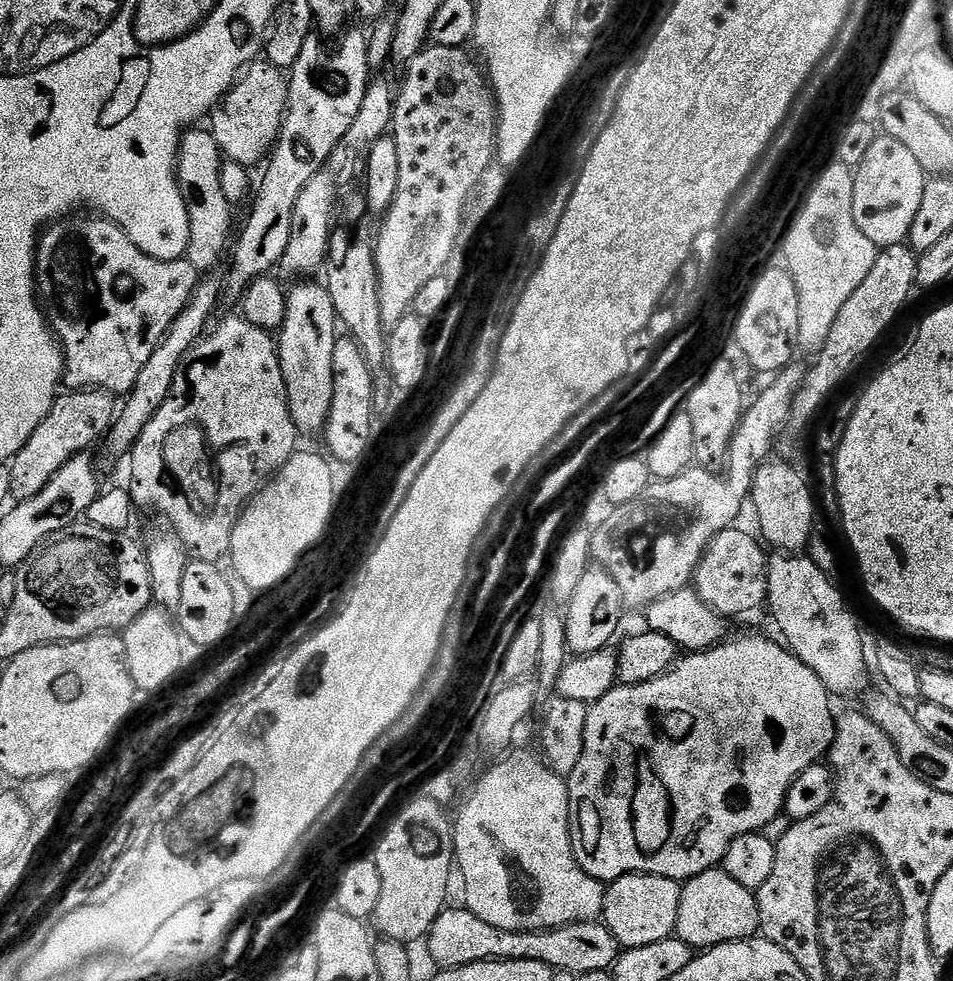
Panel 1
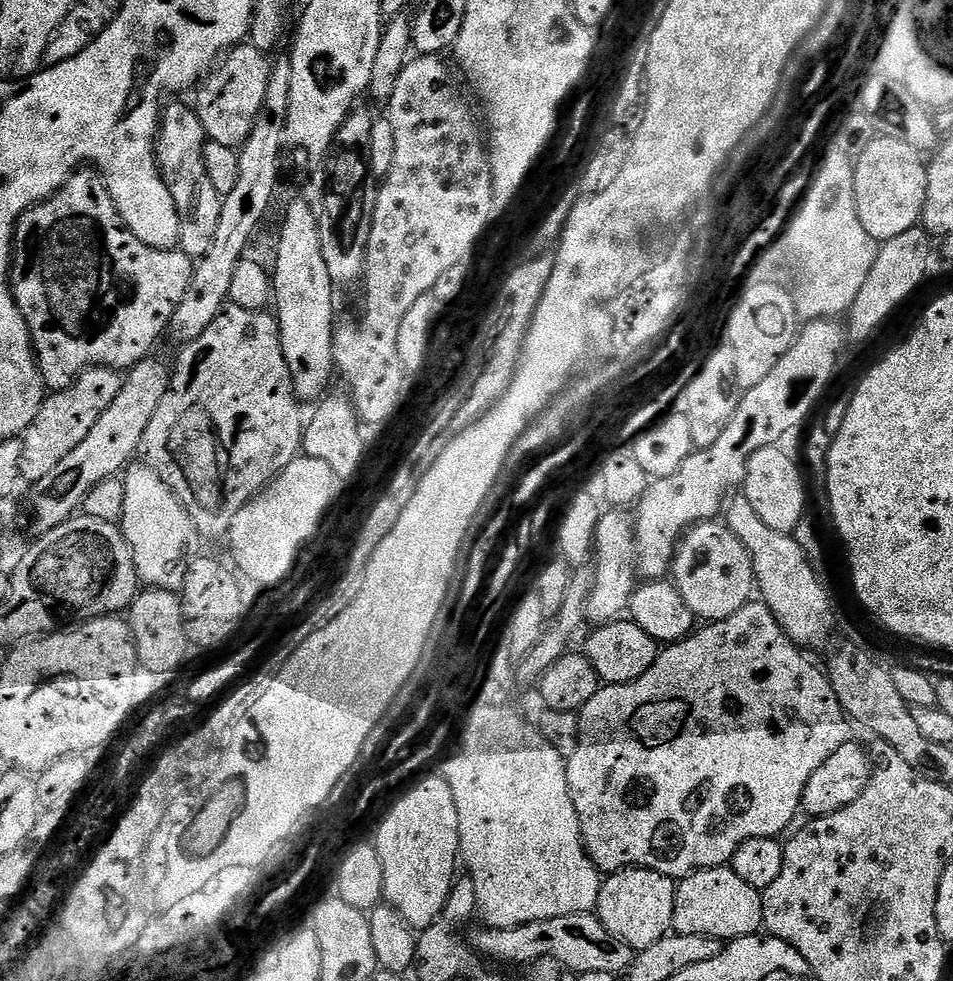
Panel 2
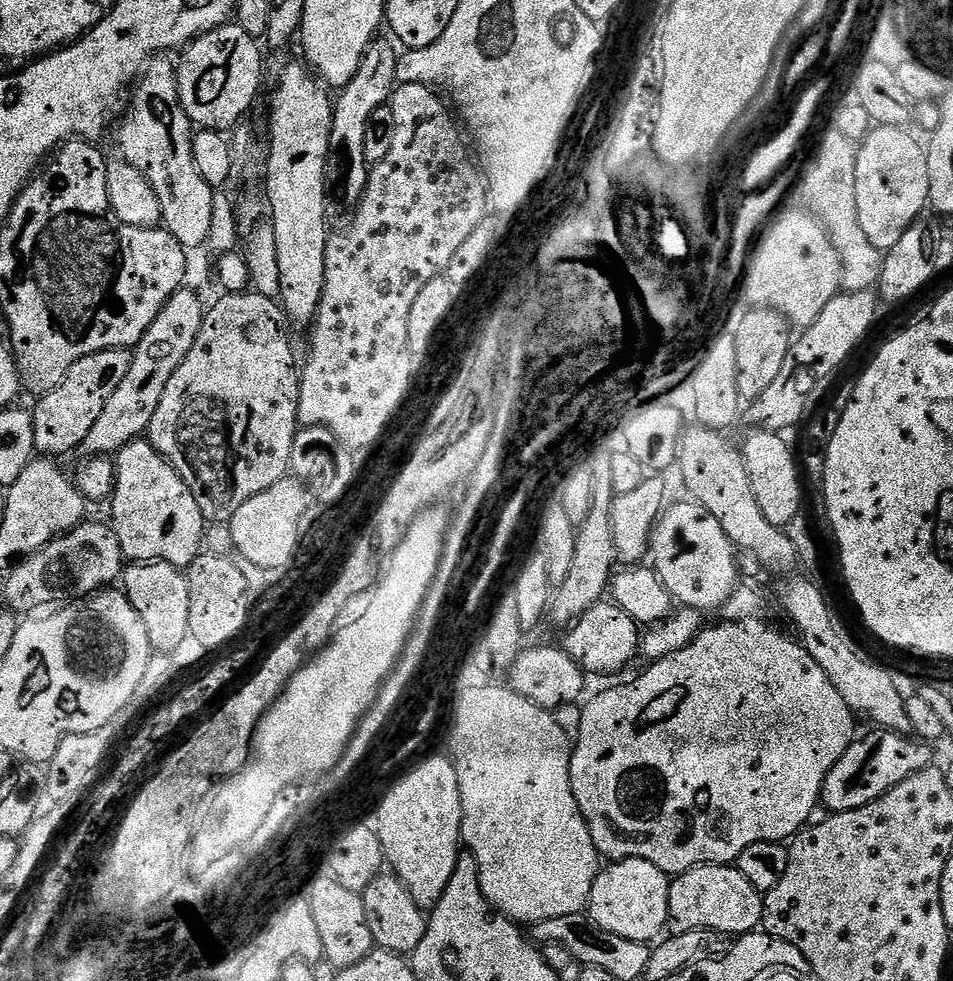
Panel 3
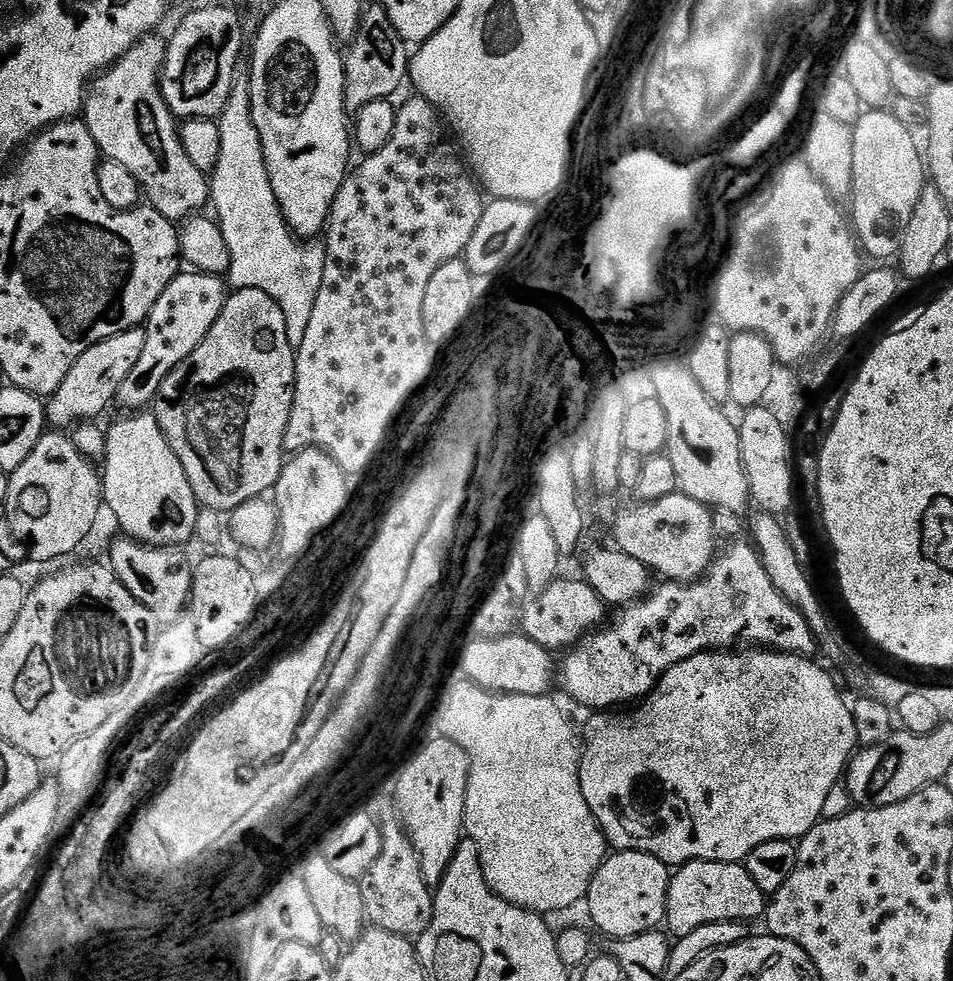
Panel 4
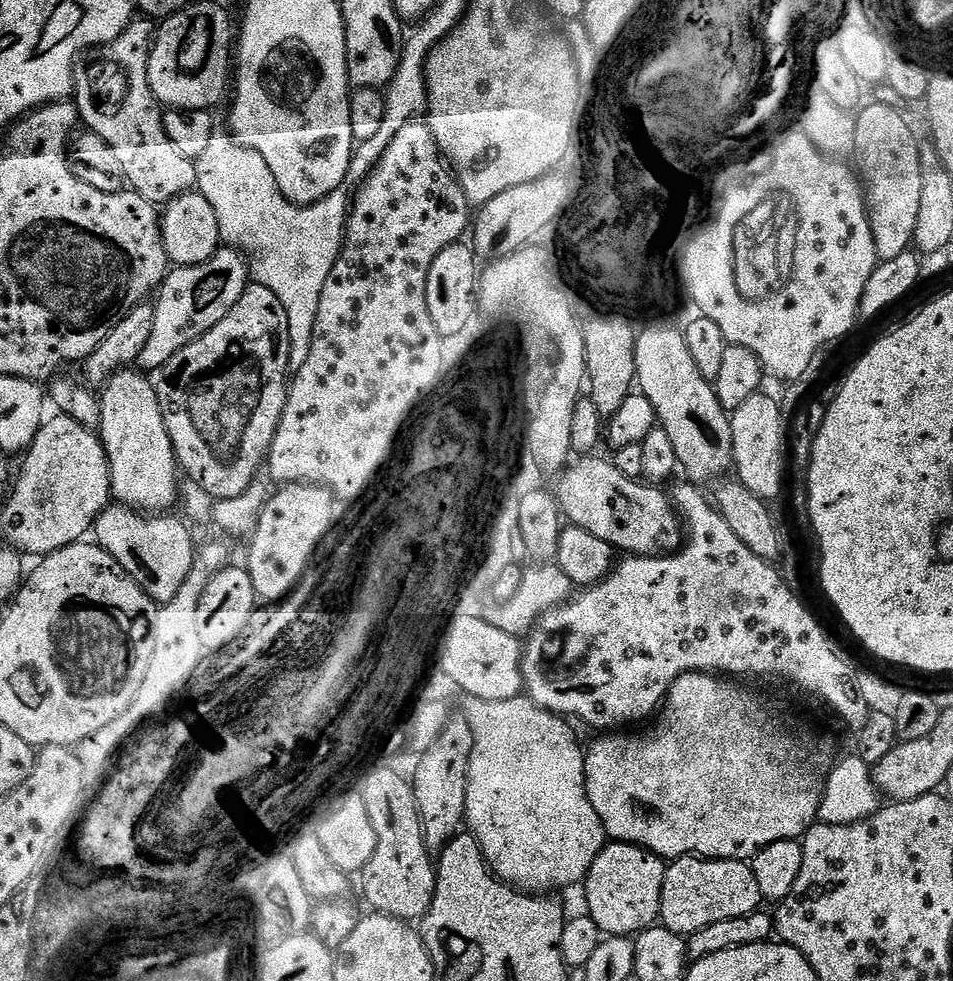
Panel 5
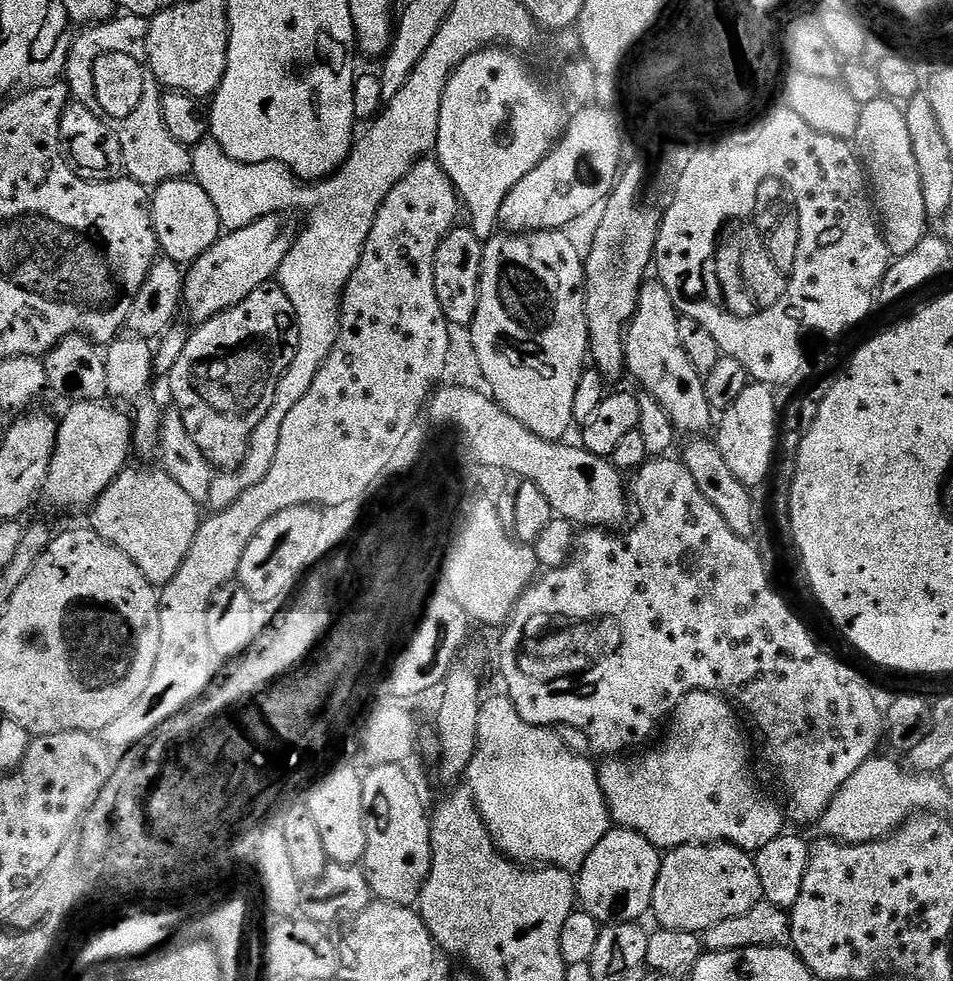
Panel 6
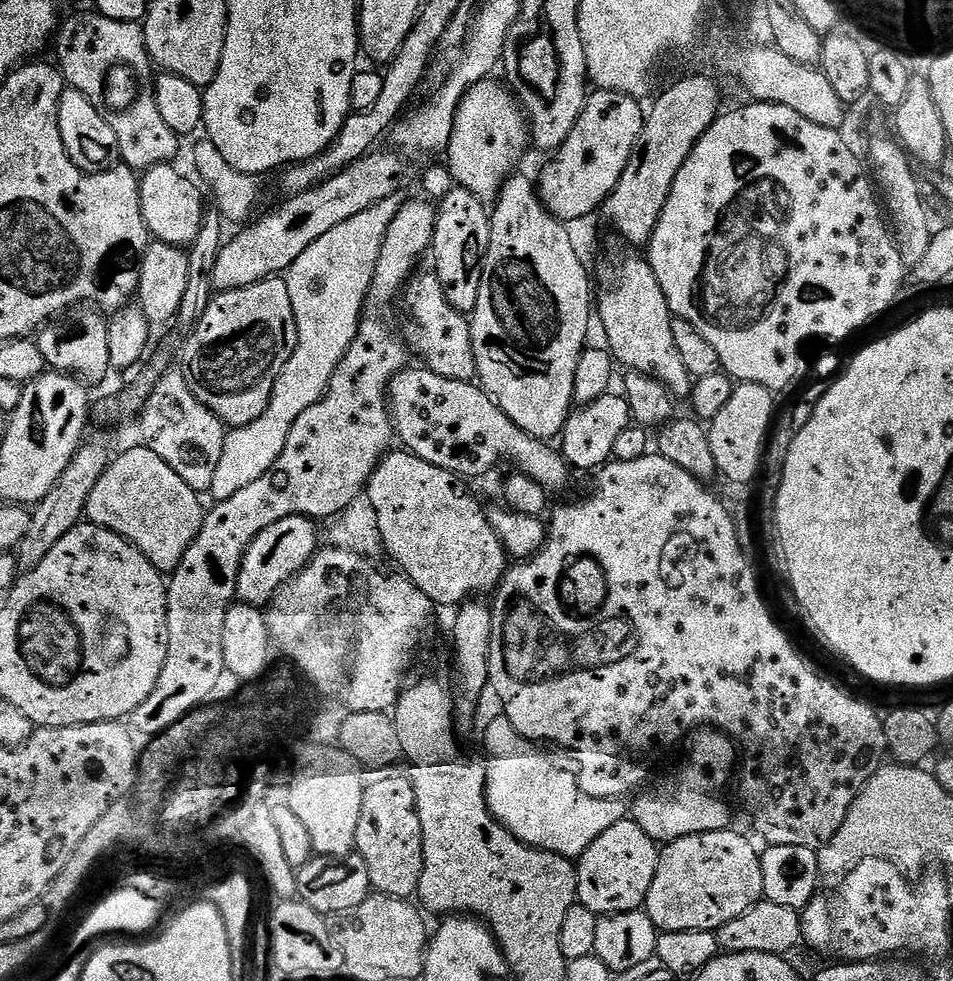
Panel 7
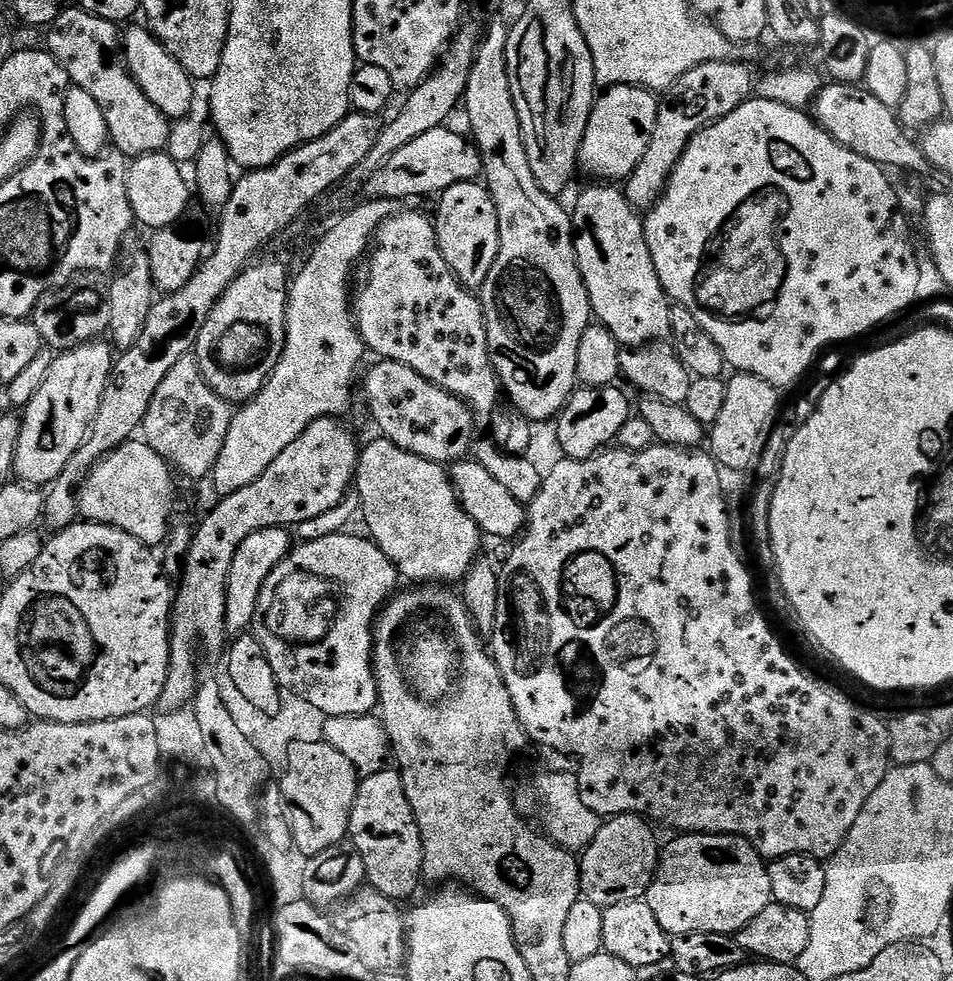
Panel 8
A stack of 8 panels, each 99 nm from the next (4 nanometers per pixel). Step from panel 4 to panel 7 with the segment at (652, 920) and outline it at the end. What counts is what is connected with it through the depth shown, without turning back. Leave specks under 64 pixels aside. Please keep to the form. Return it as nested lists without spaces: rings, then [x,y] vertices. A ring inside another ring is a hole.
[[[631,818],[619,820],[610,830],[598,834],[594,842],[578,858],[576,864],[576,898],[578,903],[586,906],[591,912],[596,913],[597,917],[609,916],[615,912],[635,912],[644,903],[650,890],[650,882],[654,882],[654,874],[658,866],[657,841],[652,840],[646,830]]]

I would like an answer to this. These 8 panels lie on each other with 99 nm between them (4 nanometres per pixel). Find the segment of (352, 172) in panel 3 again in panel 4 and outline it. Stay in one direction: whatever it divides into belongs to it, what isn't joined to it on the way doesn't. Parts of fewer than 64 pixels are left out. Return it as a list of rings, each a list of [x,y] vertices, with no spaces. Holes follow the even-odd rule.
[[[379,2],[369,3],[365,7],[356,35],[347,48],[344,56],[344,106],[349,113],[359,112],[370,102],[395,97],[395,92],[406,84],[410,48],[400,37],[398,30],[394,30],[386,10]]]

